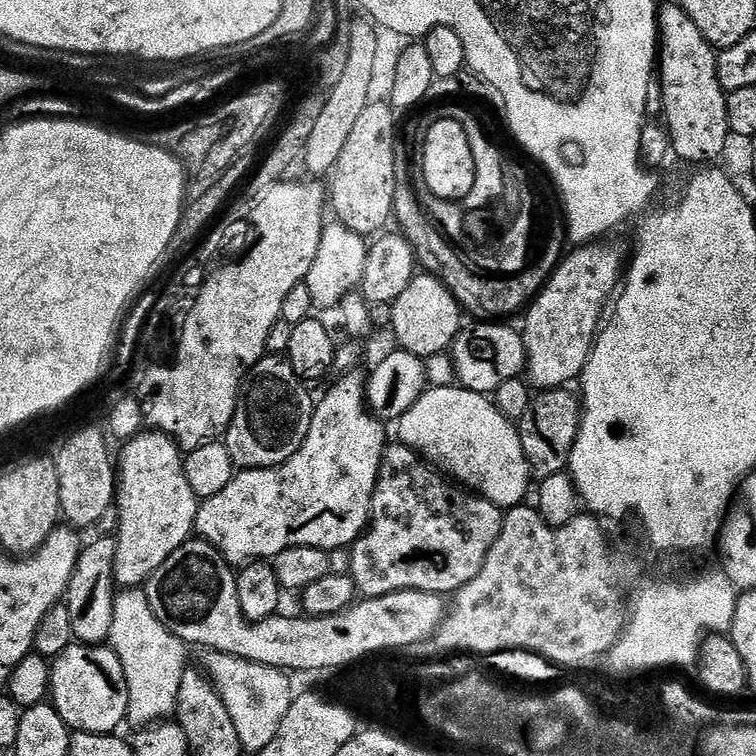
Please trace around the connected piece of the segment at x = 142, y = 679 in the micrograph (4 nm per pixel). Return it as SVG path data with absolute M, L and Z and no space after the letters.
M143 587L117 591L107 643L118 654L128 676L127 723L151 726L175 713L178 686L182 686L182 674L190 666L190 648L160 621L159 611L144 591Z

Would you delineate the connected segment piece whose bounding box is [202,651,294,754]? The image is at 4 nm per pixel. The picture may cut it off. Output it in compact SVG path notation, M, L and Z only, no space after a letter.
M209 651L202 663L203 671L208 673L212 683L216 685L222 702L226 702L226 710L230 710L230 719L234 722L234 730L238 730L238 738L242 742L245 753L260 754L270 746L279 733L282 720L290 710L294 699L289 673L271 668L265 664L255 664L225 652Z

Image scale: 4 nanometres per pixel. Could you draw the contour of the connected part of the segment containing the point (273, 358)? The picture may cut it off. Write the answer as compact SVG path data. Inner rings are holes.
M276 354L265 355L250 369L244 377L240 399L236 401L232 424L222 437L237 469L276 468L298 454L312 425L314 396L312 400L308 388L309 385L294 374L287 359Z

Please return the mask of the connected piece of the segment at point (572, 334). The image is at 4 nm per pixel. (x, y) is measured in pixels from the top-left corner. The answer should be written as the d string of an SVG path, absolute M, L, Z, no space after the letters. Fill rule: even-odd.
M610 241L594 242L590 245L575 247L572 250L574 252L569 251L551 279L544 285L543 291L529 305L524 316L526 322L524 328L522 327L522 335L528 358L526 374L527 377L530 376L529 381L533 387L538 386L537 389L545 391L565 387L570 384L570 381L573 383L584 371L584 366L595 344L596 333L603 321L604 308L621 283L628 258L628 249L626 250L622 243L608 242Z

